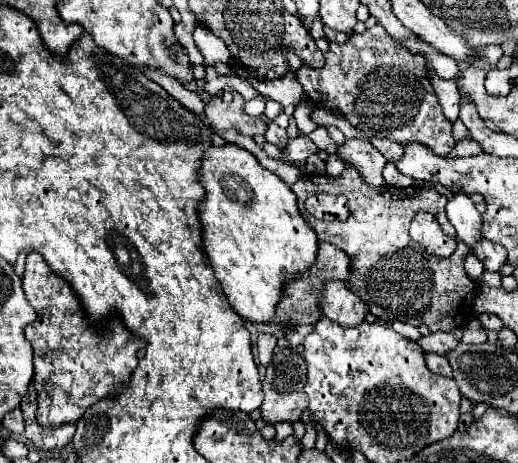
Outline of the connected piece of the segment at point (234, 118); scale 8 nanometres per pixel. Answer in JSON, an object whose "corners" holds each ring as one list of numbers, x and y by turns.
{"corners":[[232,93,232,103,224,103,218,95,210,97,210,99,204,99,206,107,204,107,204,113,206,113,206,119,210,125,216,127,216,131,228,131,228,129,236,129,240,131,242,135,250,135,254,137,256,133,264,135,266,133,266,123,258,117,250,117,242,111,242,105,244,105,244,99,240,97,240,93]]}

